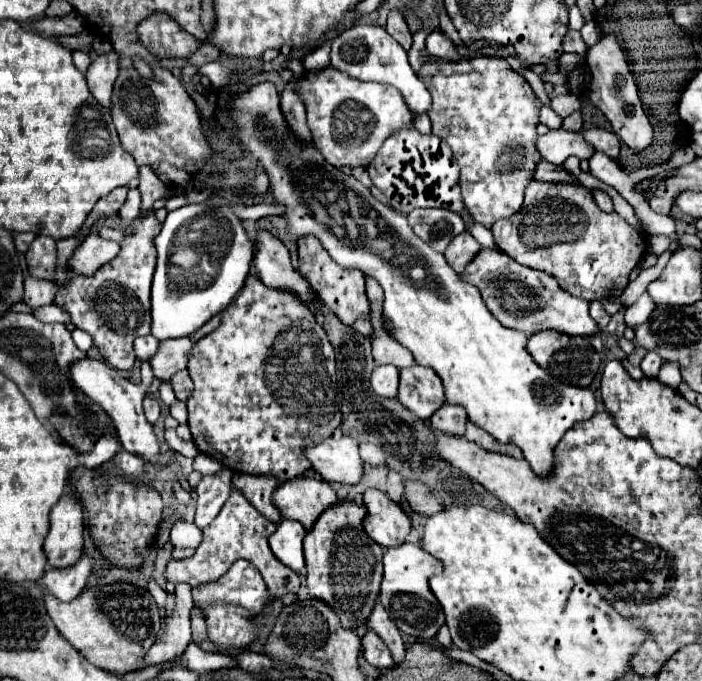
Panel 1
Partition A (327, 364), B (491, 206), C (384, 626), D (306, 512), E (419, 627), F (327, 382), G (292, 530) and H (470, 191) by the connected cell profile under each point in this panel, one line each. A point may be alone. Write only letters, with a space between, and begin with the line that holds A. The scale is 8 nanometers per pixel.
A F
B H
C
D
E
G

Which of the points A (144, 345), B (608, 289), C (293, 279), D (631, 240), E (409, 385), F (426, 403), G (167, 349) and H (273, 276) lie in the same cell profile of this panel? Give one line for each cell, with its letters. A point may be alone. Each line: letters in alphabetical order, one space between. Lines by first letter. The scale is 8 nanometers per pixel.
A
B D
C H
E F
G

